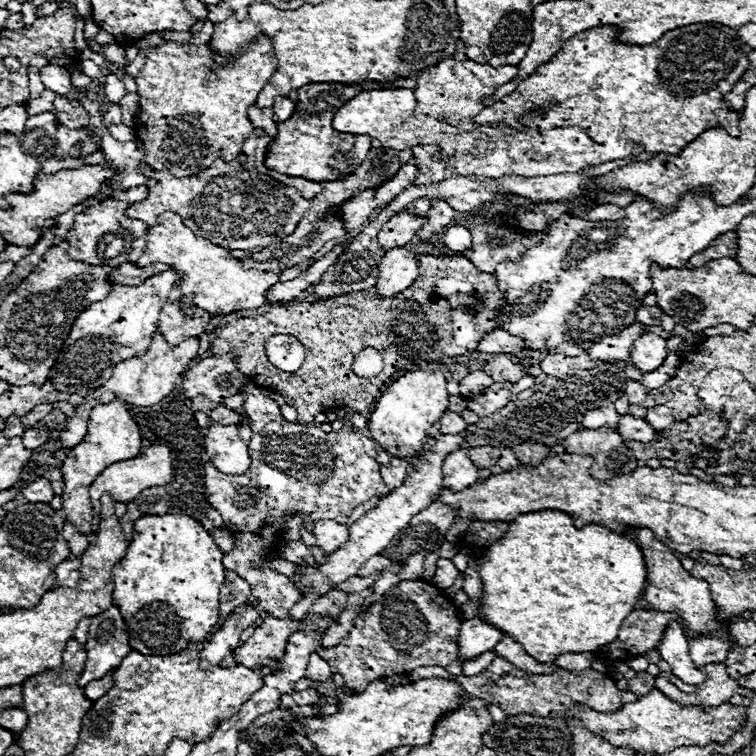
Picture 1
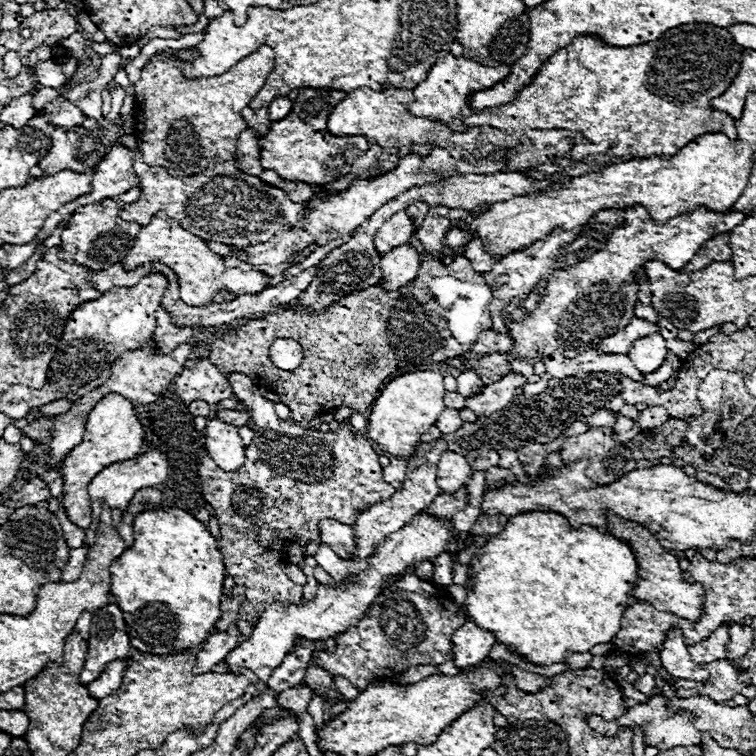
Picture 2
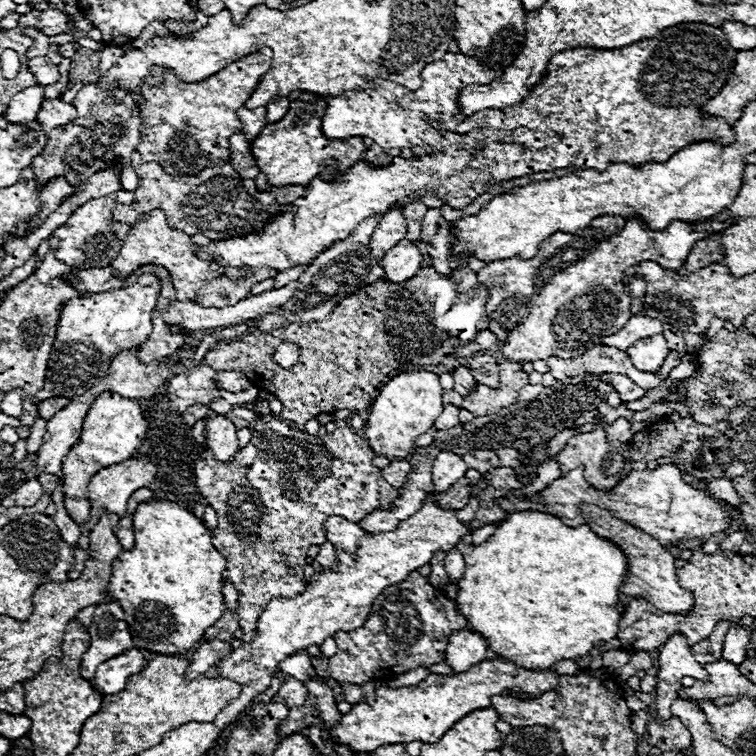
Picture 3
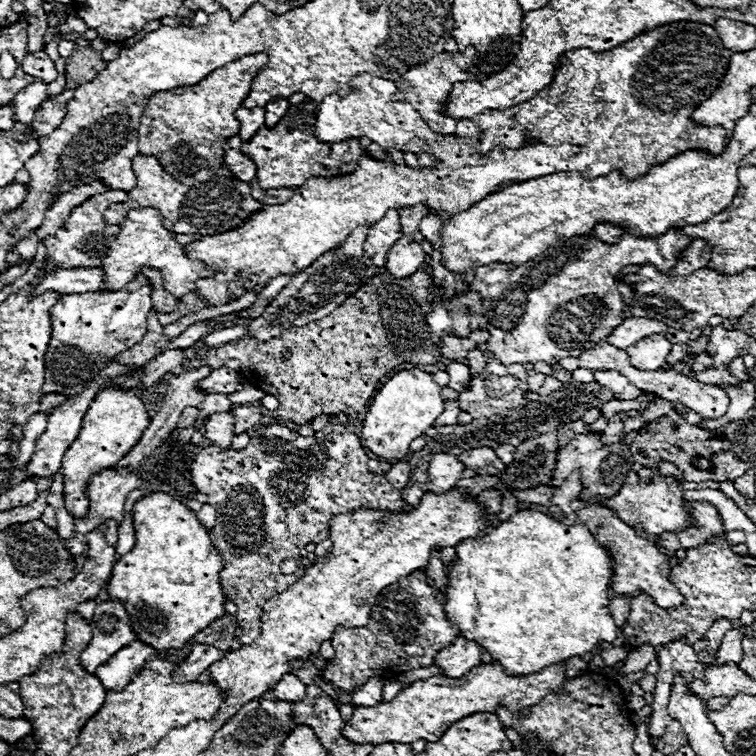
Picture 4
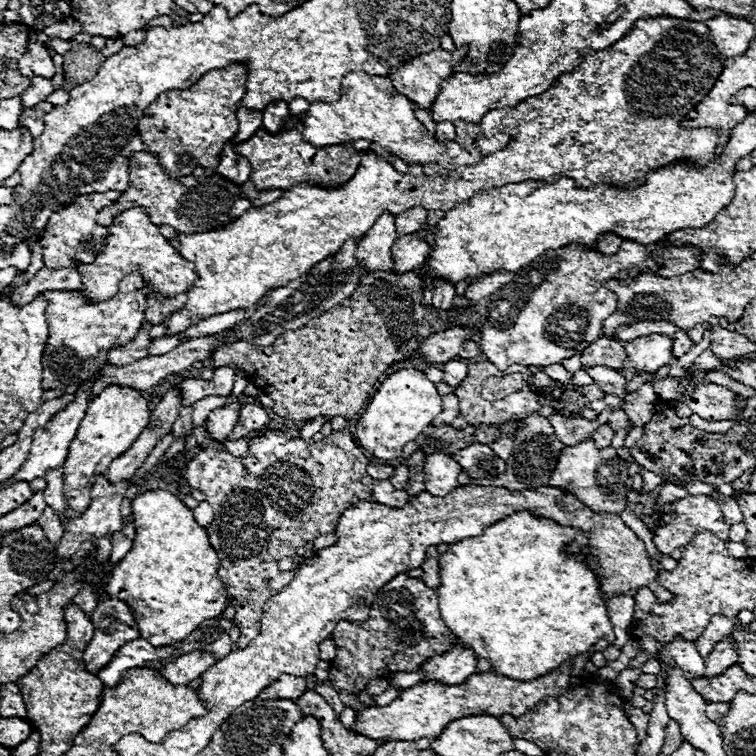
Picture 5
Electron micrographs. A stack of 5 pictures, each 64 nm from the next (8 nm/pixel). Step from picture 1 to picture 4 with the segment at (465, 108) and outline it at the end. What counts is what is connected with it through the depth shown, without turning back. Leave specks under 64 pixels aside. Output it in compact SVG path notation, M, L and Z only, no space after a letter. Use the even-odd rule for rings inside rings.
M468 48L468 50L462 50L462 52L442 52L438 56L432 56L430 60L418 64L418 66L412 66L406 74L404 74L404 84L396 84L398 90L404 94L404 98L418 110L418 114L430 124L430 128L442 136L448 136L448 134L454 134L454 128L456 128L456 120L450 120L446 116L440 114L442 110L442 104L448 96L448 90L452 90L452 84L454 82L462 82L462 80L484 80L486 74L472 74L472 72L464 72L464 68L470 68L476 64L476 56L474 56L474 50Z

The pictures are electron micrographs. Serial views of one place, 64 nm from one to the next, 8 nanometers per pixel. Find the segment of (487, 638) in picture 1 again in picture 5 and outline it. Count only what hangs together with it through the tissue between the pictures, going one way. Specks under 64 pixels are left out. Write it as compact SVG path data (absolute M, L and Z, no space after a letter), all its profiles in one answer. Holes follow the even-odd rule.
M456 646L450 652L430 658L424 662L418 672L424 674L422 682L442 682L446 686L462 684L468 676L476 672L476 656L472 650Z

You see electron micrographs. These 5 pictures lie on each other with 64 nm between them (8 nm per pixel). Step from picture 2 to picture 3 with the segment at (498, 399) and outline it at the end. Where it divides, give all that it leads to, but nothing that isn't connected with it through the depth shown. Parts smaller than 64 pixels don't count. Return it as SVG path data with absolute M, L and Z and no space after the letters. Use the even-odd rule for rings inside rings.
M496 360L496 364L498 364L498 374L500 374L500 388L492 390L484 384L476 384L476 390L464 396L460 408L470 410L474 416L486 416L486 414L496 414L498 410L508 408L518 402L520 382L524 384L526 382L524 378L528 374L516 362Z

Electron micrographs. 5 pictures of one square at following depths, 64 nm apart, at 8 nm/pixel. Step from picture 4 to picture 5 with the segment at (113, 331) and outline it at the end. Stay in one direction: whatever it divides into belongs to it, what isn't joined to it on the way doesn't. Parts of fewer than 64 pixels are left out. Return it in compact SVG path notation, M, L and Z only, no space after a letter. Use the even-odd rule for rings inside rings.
M140 274L122 278L118 292L98 304L88 304L76 292L46 290L42 296L50 302L46 310L48 342L42 358L44 388L60 388L62 392L74 394L84 380L88 380L98 368L106 364L108 348L130 342L144 322L146 292Z

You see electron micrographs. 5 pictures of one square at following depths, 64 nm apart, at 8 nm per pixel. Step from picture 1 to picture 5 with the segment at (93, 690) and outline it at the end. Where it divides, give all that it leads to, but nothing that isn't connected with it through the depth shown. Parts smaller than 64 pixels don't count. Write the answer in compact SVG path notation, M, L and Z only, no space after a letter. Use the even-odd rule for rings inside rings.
M136 638L134 642L126 642L126 646L122 646L122 650L118 650L118 654L114 656L114 662L110 662L110 666L106 666L106 670L98 672L98 678L104 682L104 686L116 686L120 676L128 670L128 668L136 668L142 666L144 662L156 662L162 658L172 656L176 650L176 646L152 646L150 642L146 642L144 638Z

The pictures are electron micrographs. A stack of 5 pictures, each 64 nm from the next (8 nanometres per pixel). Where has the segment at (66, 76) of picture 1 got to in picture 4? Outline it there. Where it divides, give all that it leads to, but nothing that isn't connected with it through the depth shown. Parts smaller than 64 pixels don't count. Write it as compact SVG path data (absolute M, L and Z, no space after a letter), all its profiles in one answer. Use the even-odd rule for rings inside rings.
M44 50L40 52L32 52L32 54L26 54L26 58L20 62L20 68L34 76L34 78L40 78L44 82L52 82L58 74L56 74L56 68L54 68L54 62L48 58L48 54Z

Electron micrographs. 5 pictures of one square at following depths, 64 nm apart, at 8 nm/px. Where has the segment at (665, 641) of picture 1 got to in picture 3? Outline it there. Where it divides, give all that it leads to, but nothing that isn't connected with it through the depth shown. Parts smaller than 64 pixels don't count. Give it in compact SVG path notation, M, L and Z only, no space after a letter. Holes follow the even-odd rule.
M680 634L670 636L666 644L660 646L658 662L656 704L652 713L660 723L664 723L671 718L670 702L675 700L676 692L680 690L680 678L692 676L696 680L704 680L708 676L704 666L694 660L692 648Z

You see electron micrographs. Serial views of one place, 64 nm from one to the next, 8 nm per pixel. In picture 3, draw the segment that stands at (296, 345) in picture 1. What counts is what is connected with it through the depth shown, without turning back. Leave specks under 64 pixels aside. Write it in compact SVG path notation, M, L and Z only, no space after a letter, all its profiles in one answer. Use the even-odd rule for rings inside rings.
M282 344L278 346L276 354L274 354L274 360L282 366L282 368L288 368L288 366L294 366L294 362L298 362L298 348L294 344Z

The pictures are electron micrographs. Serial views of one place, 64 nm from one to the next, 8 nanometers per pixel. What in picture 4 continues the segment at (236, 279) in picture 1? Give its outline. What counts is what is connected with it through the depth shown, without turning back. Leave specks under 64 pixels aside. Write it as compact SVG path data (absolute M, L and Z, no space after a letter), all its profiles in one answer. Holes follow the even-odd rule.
M142 208L142 210L130 210L126 214L126 220L120 224L120 234L114 238L110 252L102 258L102 264L98 266L104 272L104 286L98 292L114 292L122 288L134 274L138 274L142 268L156 268L162 274L164 290L170 292L176 298L182 298L184 294L192 292L196 288L196 280L210 276L212 272L202 266L198 260L186 258L182 244L178 244L170 232L160 224L158 212L154 208Z

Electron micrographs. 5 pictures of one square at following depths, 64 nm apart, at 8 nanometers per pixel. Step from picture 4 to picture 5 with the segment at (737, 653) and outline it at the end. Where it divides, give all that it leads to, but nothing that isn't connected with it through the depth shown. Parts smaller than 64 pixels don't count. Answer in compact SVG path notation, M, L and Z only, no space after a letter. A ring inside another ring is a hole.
M726 638L726 640L718 642L714 646L714 650L708 654L704 678L716 678L718 674L722 674L722 670L730 668L732 664L736 664L736 650L734 650L732 642Z

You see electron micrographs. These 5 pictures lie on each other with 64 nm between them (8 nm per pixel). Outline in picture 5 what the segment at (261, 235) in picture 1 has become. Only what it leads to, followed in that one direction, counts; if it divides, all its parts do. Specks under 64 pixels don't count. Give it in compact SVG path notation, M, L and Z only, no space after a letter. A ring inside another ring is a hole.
M142 152L134 154L130 158L130 186L120 194L120 198L108 206L104 206L96 214L96 222L100 226L108 226L120 212L128 208L142 206L148 210L150 220L156 224L168 224L176 228L178 232L192 234L192 232L202 232L202 230L212 230L212 228L222 228L236 216L244 214L250 206L246 198L238 198L240 186L226 182L218 174L210 176L192 176L192 186L184 186L174 178L168 178L168 174L160 168L156 154L152 152Z

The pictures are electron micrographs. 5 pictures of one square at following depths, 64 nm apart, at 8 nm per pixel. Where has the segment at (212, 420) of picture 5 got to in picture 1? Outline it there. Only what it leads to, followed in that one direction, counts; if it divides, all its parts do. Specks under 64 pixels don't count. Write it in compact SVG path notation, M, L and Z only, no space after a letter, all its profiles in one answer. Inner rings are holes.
M212 422L204 438L204 448L212 464L224 474L242 474L250 466L248 446L238 436L238 426Z

